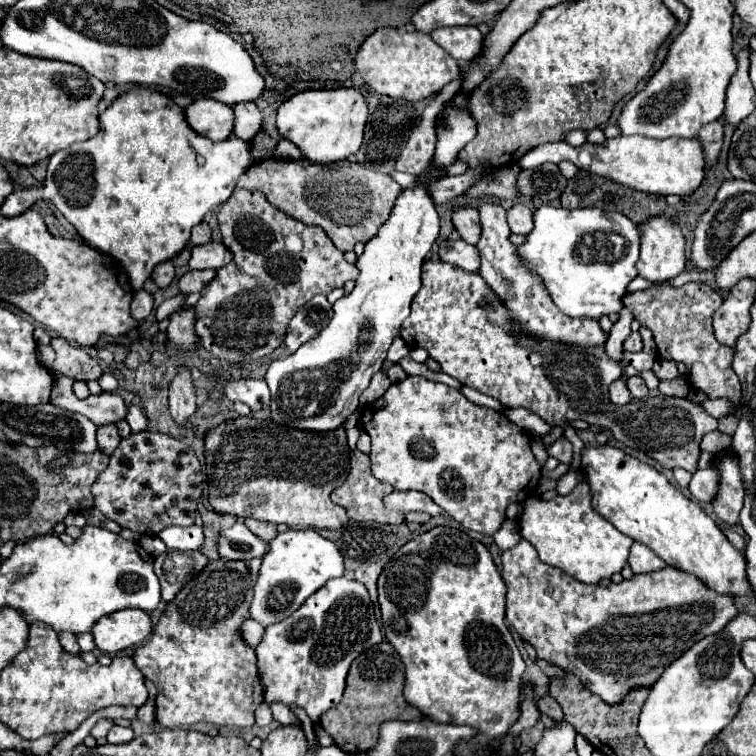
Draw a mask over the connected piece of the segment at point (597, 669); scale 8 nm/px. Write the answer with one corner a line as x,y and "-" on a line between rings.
522,538
520,542
518,542
518,546
514,546
514,550
506,550
504,554
502,554
502,578
504,578
504,582
506,582
506,620
510,622
510,626
524,638
524,640
528,640
536,650
538,650
538,658
544,658
546,662
550,662
550,664
556,664
556,666
560,666
562,670
568,670
568,672
572,672
574,676
578,676
582,682
584,682
584,686
590,690
590,692
594,692
594,694
598,694
606,704
618,704
618,702
622,702
622,698
628,694
628,690
630,688
634,688
634,686
652,686
658,678
660,678
660,674
676,660
676,658
680,658
688,648
692,648
698,640
702,640
704,636
710,636
710,634
714,634
714,632
720,632
736,614
738,614
738,608
736,608
736,604
734,604
734,596
732,594
718,594
716,590
712,590
712,588
708,588
706,586
706,582
702,582
700,578
696,578
694,574
688,574
688,572
684,572
684,570
680,570
680,568
674,568
674,566
666,566
666,568
662,568
662,570
658,570
658,572
650,572
650,574
634,574
630,580
622,580
620,584
610,584
610,586
600,586
600,584
584,584
584,582
578,582
576,578
572,578
572,576
568,576
566,572
562,572
560,568
554,568
554,566
550,566
550,564
546,564
546,562
540,562
540,558
538,558
538,552
534,550
534,546
526,540
526,538

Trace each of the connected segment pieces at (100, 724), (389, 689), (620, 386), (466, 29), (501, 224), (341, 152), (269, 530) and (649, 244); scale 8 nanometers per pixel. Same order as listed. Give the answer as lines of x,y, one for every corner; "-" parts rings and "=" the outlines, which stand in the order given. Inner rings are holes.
101,719
95,724
94,728
92,728
90,735
96,739
106,737
112,726
114,726
114,721
=
380,642
362,652
350,666
346,692
338,706
326,710
320,718
322,728
334,738
336,746
348,754
366,752
378,740
378,726
386,720
418,720
422,714
404,702
404,666
388,642
=
616,380
610,384
610,402
616,406
624,406
630,402
630,392
624,380
=
444,26
444,28
436,28
430,36
460,64
472,60
480,52
484,38
480,30
474,26
454,26
454,28
=
482,202
478,206
478,214
480,214
480,226
482,226
482,234
476,244
480,252
480,260
482,260
478,272
488,282
488,286
496,290
498,298
502,298
506,306
510,306
510,312
514,314
514,322
522,326
522,332
530,336
538,336
538,338
550,338
550,340
570,342
570,344
580,344
580,346
602,344
606,340
606,334
600,330
600,324
594,324
590,320
582,322
576,318
566,318
560,310
556,310
554,302
550,302
550,296
546,294
546,290
538,286
538,278
522,270
522,264
518,262
518,258
514,258
516,246
510,242
506,210
496,202
=
332,88
332,90
304,90
304,92
290,96
278,108
276,122
278,122
280,134
286,140
294,142
300,148
300,152
304,154
304,158
318,162
318,164
326,164
326,162
346,160
350,154
358,152
358,148
362,146
362,140
364,140
366,118
368,118
368,102
362,92
358,92
354,88
=
246,518
244,524
250,528
252,534
256,534
260,540
264,540
266,544
272,542
276,536
278,536
278,530
276,530
276,524
270,524
270,522
262,522
262,520
254,520
254,518
=
654,216
640,224
638,274
652,282
680,274
686,266
684,246
684,234
674,218

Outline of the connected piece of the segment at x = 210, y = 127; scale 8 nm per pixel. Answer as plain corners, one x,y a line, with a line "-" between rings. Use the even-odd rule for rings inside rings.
212,98
196,100
186,108
188,124
202,136
222,142
234,134
234,110

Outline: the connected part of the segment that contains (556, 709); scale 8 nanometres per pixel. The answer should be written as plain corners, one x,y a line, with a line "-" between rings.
550,694
540,696
540,700
538,700
538,710
540,710
542,714
546,714
548,718
552,718
552,720
560,720
560,718
564,718
564,716
562,716
562,708
560,708
560,704
558,704

